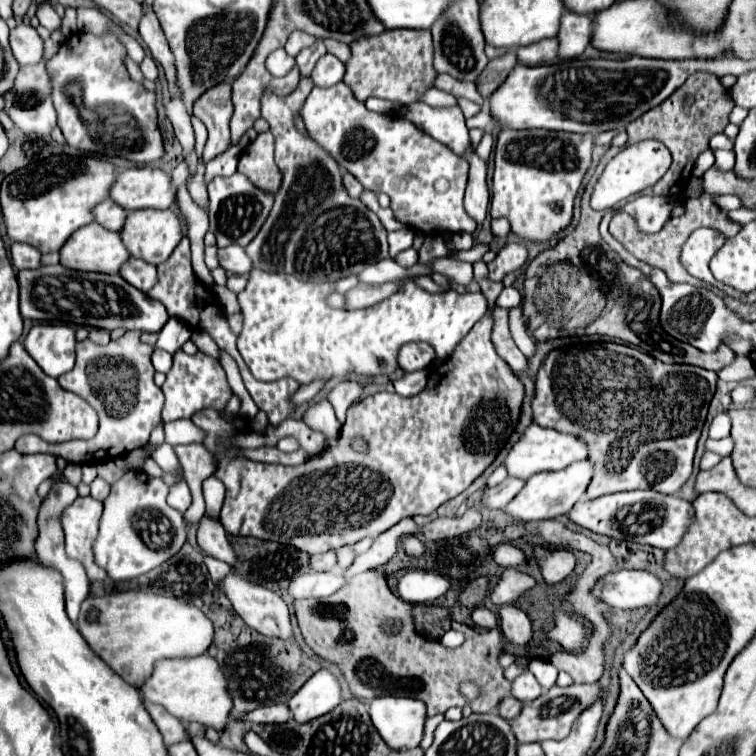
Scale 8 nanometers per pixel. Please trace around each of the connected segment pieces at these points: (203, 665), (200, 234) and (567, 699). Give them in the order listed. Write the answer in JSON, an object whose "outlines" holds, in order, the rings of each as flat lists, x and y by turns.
{"outlines":[[[210,655,190,657,190,659,162,659,156,661,152,675,140,687,144,701,162,705,170,715,182,721,196,721,214,727,218,733,224,731,228,723,228,713,232,699,226,689,226,677,220,673,216,659]],[[178,187,176,189,176,207,184,219,186,225,186,237,190,239,190,247,192,247,192,269,194,273,208,285,214,285,214,279,208,271,208,267,204,265,204,235,208,231,208,215,202,207,198,207,194,203,194,199,190,197,186,187]],[[598,683,572,685,572,687,554,685,548,693,542,693,538,699,534,699,532,703,526,703,524,707,514,697,504,697,500,701,496,713,500,713,500,717,504,717,504,719,514,717,508,723,510,723,510,729,512,729,514,737,518,739,518,743,530,743,530,741,540,743,544,739,564,739,568,735,568,729,572,727,572,721,584,711,584,707,592,705,592,701,596,701,600,695,602,695,602,689]]]}

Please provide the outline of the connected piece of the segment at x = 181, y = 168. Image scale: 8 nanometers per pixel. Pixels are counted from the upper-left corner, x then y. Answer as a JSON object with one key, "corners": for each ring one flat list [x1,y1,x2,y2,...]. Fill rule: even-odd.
{"corners":[[182,161,174,171,172,171,172,185,178,187,178,185,184,185,188,179,188,165]]}

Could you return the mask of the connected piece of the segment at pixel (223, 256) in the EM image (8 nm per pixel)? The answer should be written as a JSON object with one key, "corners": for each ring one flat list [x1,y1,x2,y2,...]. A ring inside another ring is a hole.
{"corners":[[230,245,224,249,218,249,218,261,226,273,246,275,252,269,252,261,248,261,248,255,244,253,244,249,240,245]]}

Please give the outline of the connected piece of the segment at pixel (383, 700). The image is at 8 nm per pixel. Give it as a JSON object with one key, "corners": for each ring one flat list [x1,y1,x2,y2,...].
{"corners":[[378,697,370,701,368,711,372,725,390,749,402,751,420,747,428,719,424,701,410,697]]}

